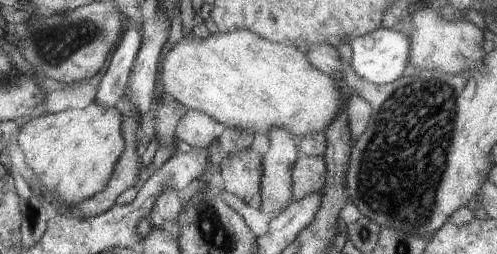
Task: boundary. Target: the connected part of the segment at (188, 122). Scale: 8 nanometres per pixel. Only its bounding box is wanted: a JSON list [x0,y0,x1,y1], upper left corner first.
[174,109,215,149]

